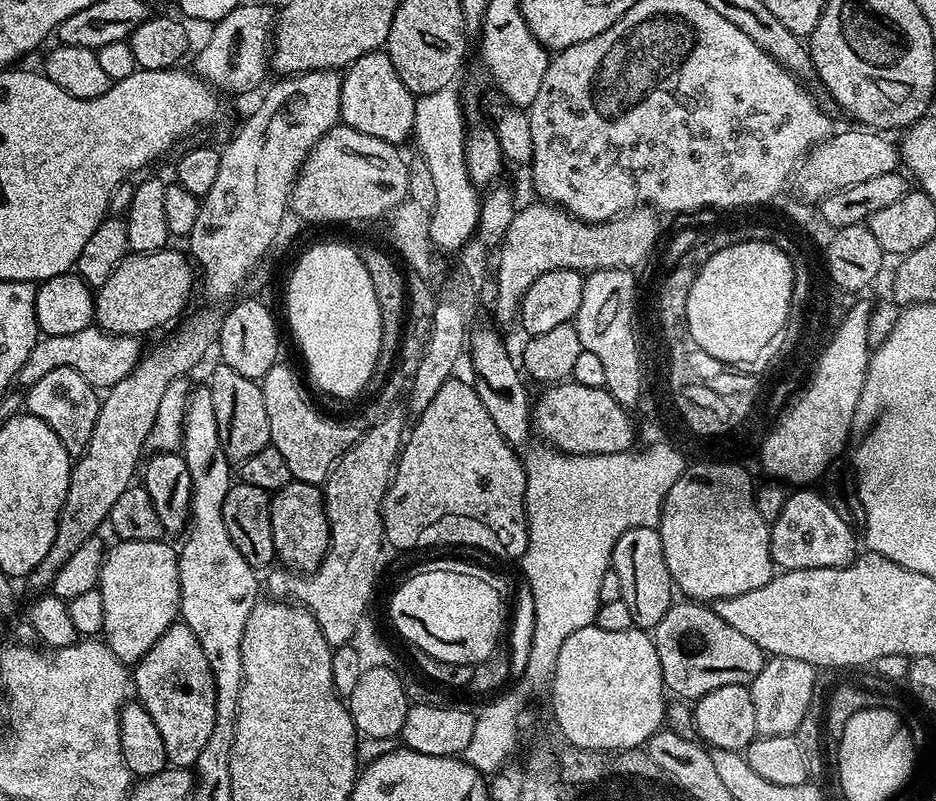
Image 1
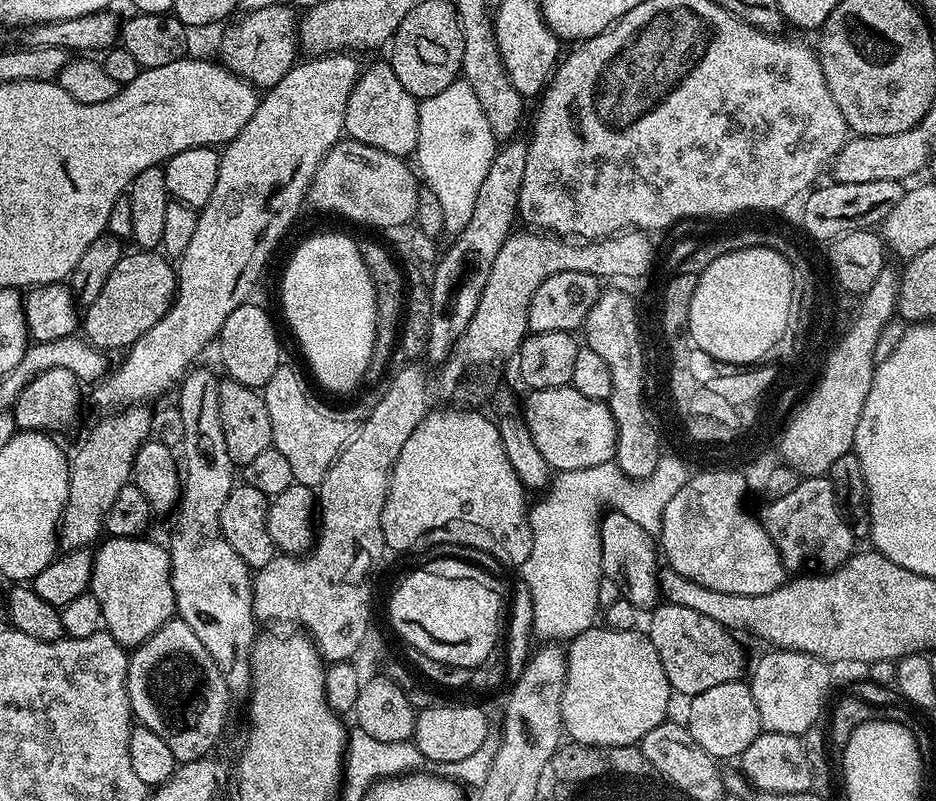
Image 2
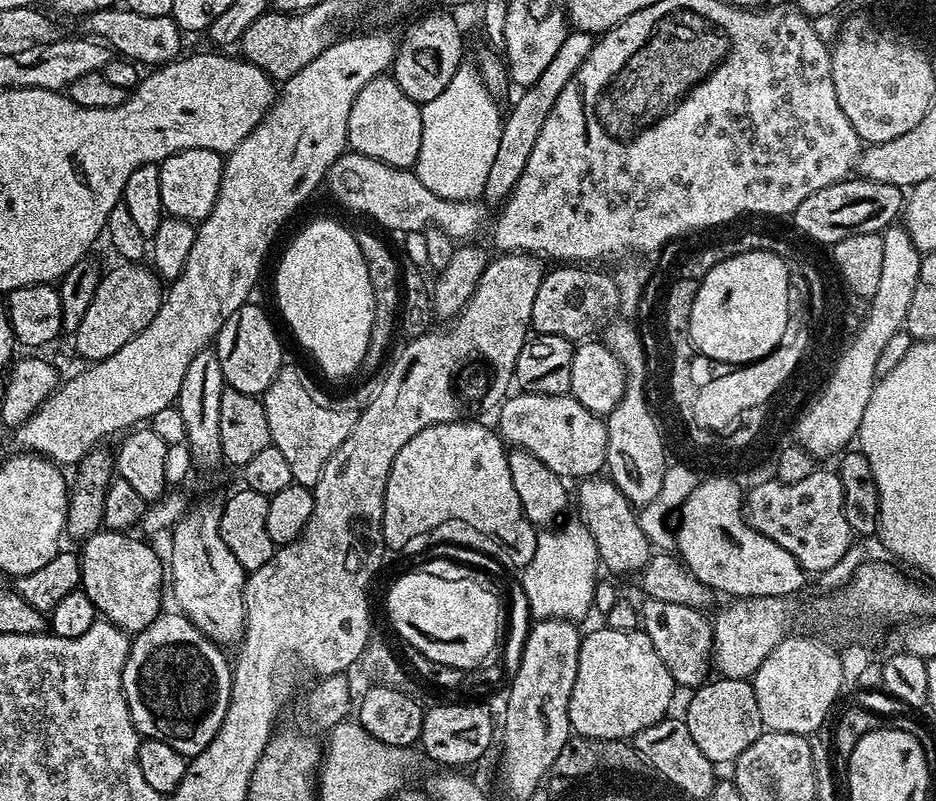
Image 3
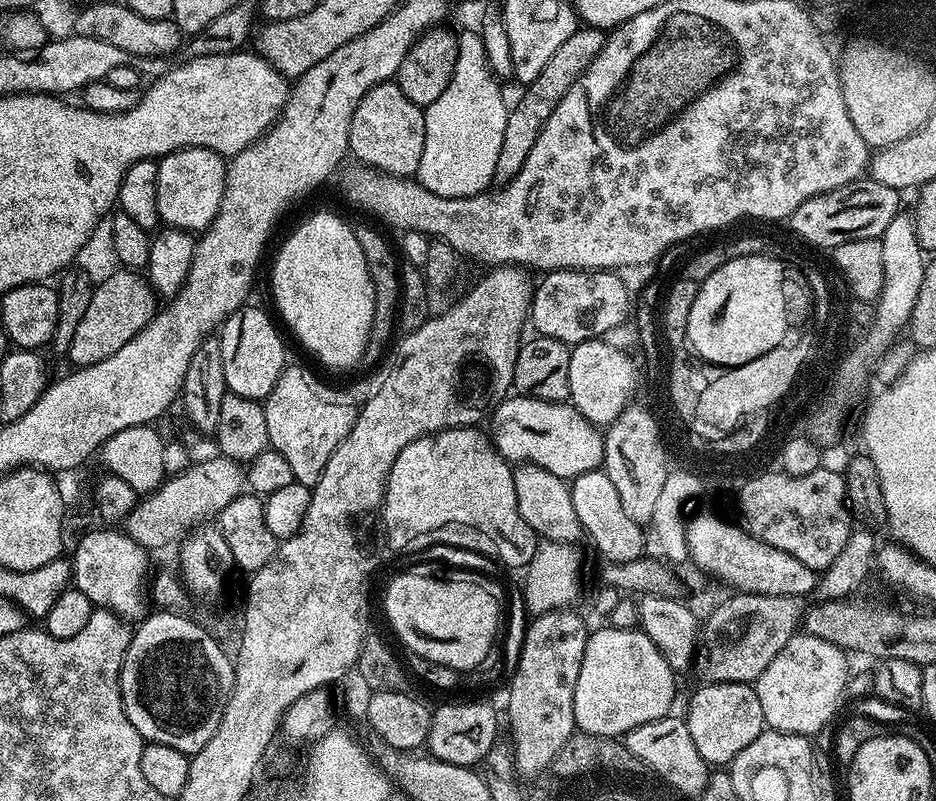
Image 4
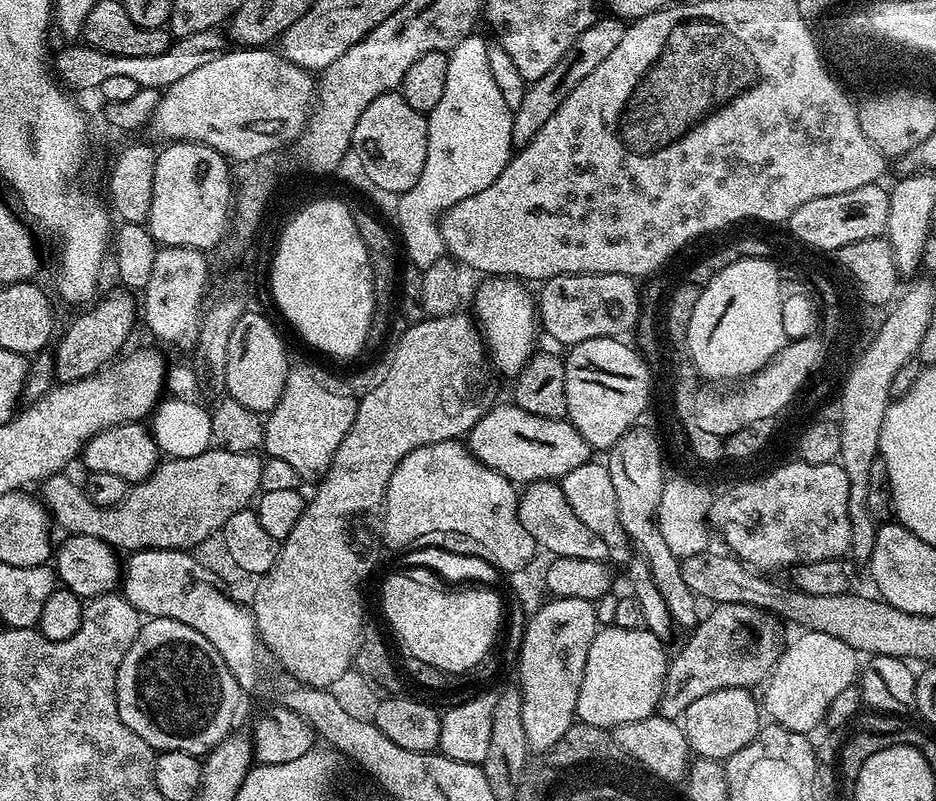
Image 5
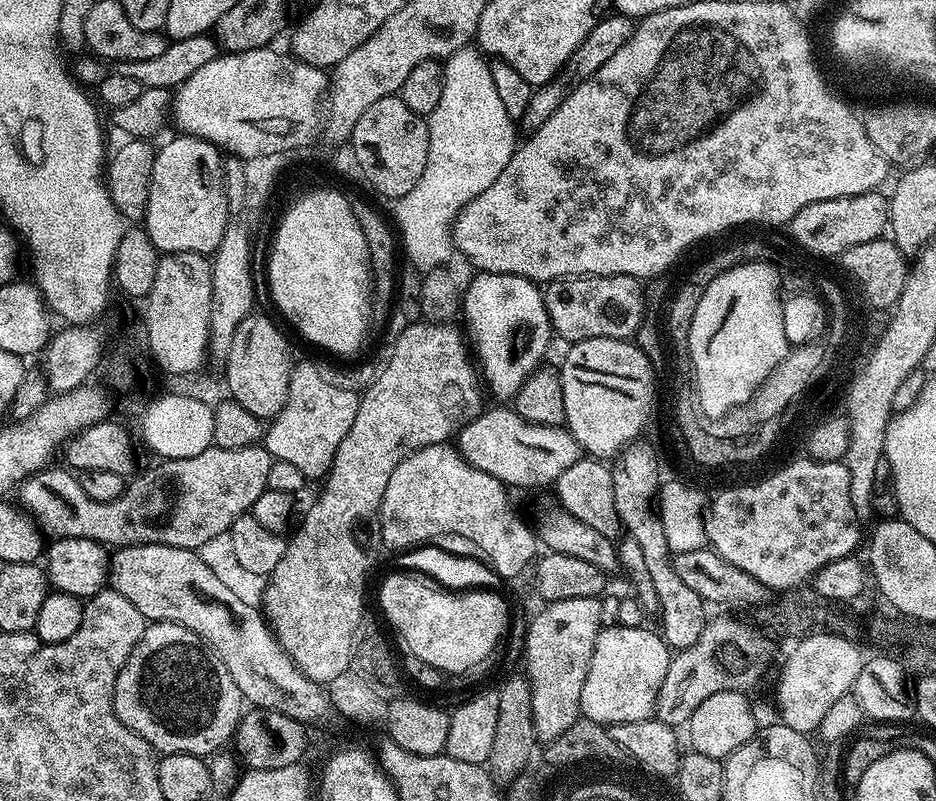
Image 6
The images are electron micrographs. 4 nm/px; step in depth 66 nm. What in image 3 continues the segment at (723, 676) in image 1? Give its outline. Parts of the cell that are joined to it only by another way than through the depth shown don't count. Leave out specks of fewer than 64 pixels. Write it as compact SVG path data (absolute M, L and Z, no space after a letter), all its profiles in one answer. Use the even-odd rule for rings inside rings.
M645 599L641 603L640 609L641 609L641 625L642 630L647 634L647 636L651 640L651 644L654 646L655 650L658 652L658 656L662 658L662 662L666 663L666 668L670 670L671 678L675 683L677 684L677 687L688 688L687 690L694 690L701 686L703 683L707 681L707 678L709 677L708 668L710 672L711 667L711 655L712 655L712 626L711 621L708 618L704 618L704 614L696 608L688 607L688 606L681 606L681 605L675 605L674 602L663 602L659 601L657 599Z

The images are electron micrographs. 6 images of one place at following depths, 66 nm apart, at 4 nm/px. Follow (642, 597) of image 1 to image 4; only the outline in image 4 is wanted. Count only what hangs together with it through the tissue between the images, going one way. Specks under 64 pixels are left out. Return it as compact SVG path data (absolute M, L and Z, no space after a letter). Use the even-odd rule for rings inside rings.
M603 470L587 472L576 477L570 484L574 498L574 511L578 513L578 522L582 522L584 536L592 536L592 544L605 557L605 561L621 564L631 560L639 560L645 555L645 529L622 507L622 498L618 498L618 490L614 490L614 482Z

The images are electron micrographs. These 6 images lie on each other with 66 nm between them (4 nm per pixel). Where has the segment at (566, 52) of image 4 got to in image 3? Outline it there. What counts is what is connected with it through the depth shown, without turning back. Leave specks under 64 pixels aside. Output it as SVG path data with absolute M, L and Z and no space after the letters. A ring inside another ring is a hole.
M579 30L569 31L568 36L558 46L558 54L547 64L546 70L542 70L538 82L527 85L524 92L512 104L512 109L507 109L500 125L500 137L498 138L498 151L494 163L490 166L490 174L486 177L486 186L482 197L485 205L499 206L507 200L509 194L518 186L518 178L522 178L522 170L526 170L526 162L534 151L534 145L538 143L538 133L542 130L546 118L550 118L550 110L554 110L554 102L558 102L558 94L566 90L566 82L574 78L578 72L578 66L590 58L590 52L594 43L593 33Z

